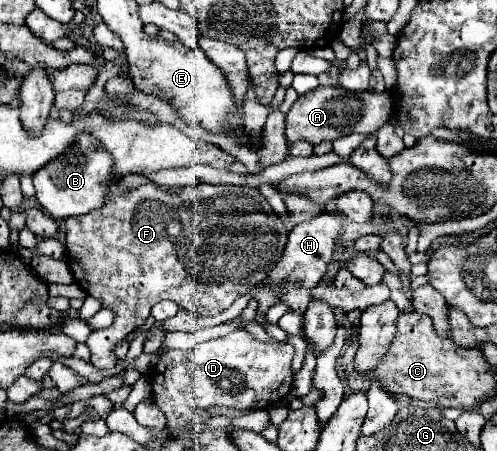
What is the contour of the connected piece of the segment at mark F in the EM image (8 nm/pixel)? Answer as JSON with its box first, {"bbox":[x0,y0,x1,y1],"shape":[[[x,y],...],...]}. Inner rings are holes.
{"bbox":[66,186,290,370],"shape":[[[140,186],[142,192],[110,192],[104,206],[84,216],[66,220],[66,262],[84,292],[108,306],[116,318],[110,328],[96,330],[86,340],[92,352],[92,364],[98,370],[116,366],[114,346],[130,332],[140,328],[150,316],[150,308],[160,300],[172,300],[194,316],[214,316],[226,310],[238,296],[248,294],[252,284],[264,280],[280,260],[286,236],[290,232],[266,202],[266,198],[250,186],[198,186],[166,192],[156,186]],[[240,230],[274,232],[280,238],[246,238]]]}

